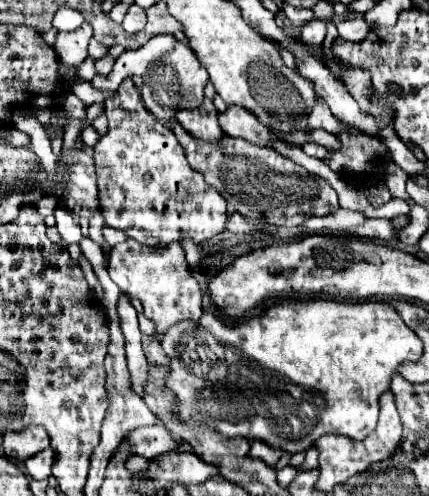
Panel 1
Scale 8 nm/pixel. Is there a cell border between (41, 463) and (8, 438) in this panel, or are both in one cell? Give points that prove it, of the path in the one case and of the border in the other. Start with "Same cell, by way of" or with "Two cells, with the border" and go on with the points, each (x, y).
Two cells, with the border (23, 465), (25, 461), (28, 461), (28, 458), (35, 456), (37, 453), (40, 453), (42, 450), (44, 450), (44, 448), (50, 447)

